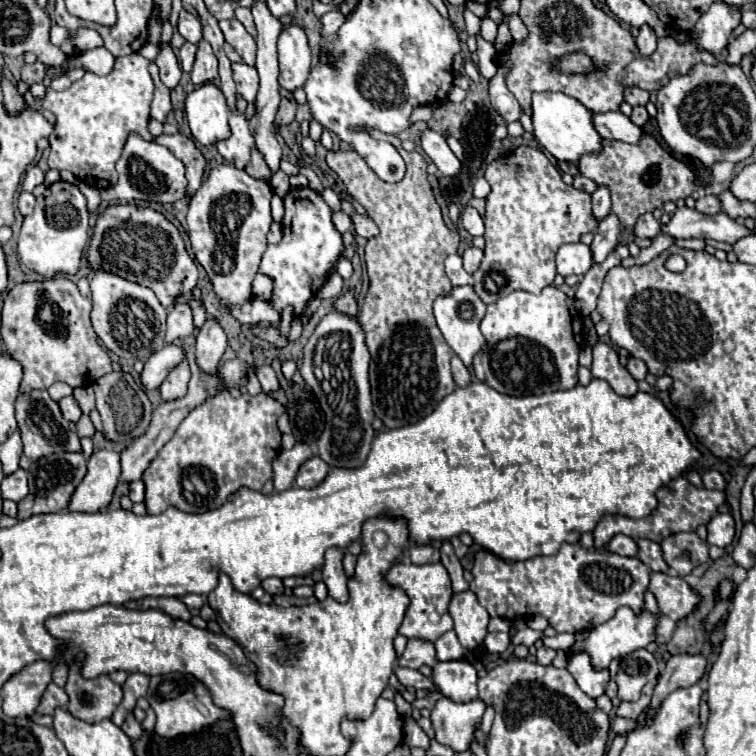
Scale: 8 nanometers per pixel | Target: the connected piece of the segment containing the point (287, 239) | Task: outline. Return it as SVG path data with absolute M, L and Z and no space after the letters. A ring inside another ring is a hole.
M294 188L284 198L284 236L278 244L268 244L258 272L272 280L272 308L282 316L284 308L292 306L292 316L300 318L306 304L326 282L328 274L344 252L342 236L332 224L332 210L312 188Z

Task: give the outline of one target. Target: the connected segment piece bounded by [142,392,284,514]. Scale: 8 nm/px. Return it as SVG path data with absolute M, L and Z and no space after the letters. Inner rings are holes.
M220 392L194 408L144 472L148 514L160 514L168 506L176 506L176 494L182 494L182 470L188 466L202 466L214 474L216 502L212 506L216 508L240 486L260 490L272 478L272 460L278 454L282 436L276 422L282 412L284 406L264 392L258 396L242 394L240 398L232 398L230 392Z

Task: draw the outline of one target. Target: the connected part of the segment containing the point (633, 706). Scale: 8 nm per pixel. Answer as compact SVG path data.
M646 684L644 690L642 690L640 700L636 700L636 702L622 702L622 704L618 706L616 714L622 716L622 718L638 718L638 716L644 712L644 708L650 704L652 690L654 690L654 686L652 686L652 684Z

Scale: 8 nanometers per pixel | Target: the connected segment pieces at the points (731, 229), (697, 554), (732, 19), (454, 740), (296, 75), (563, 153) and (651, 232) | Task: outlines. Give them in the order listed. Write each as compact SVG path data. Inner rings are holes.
M680 206L678 216L672 216L672 220L666 226L662 226L662 232L670 234L676 240L710 238L710 240L728 242L728 244L734 244L748 234L754 234L744 224L738 224L736 220L732 220L726 214L708 216L694 208L688 208L688 206Z
M680 532L668 536L662 544L664 560L678 576L688 576L696 566L708 562L708 544L696 536L696 532Z
M714 2L694 28L696 44L712 52L714 56L720 56L722 50L728 46L732 30L740 24L740 18L740 8L734 8L724 2Z
M440 698L430 714L436 742L452 748L454 752L468 750L484 710L486 704L482 700L458 704L452 702L450 698Z
M290 24L278 38L278 62L280 62L280 86L288 92L302 88L310 74L310 48L306 34L300 26Z
M536 92L532 98L532 124L534 124L536 140L556 160L578 162L580 156L584 154L602 152L602 136L592 124L592 112L576 98L564 92Z
M646 212L644 216L638 218L638 222L634 226L634 234L638 238L650 238L652 240L654 236L660 234L660 222L652 216L652 212Z

